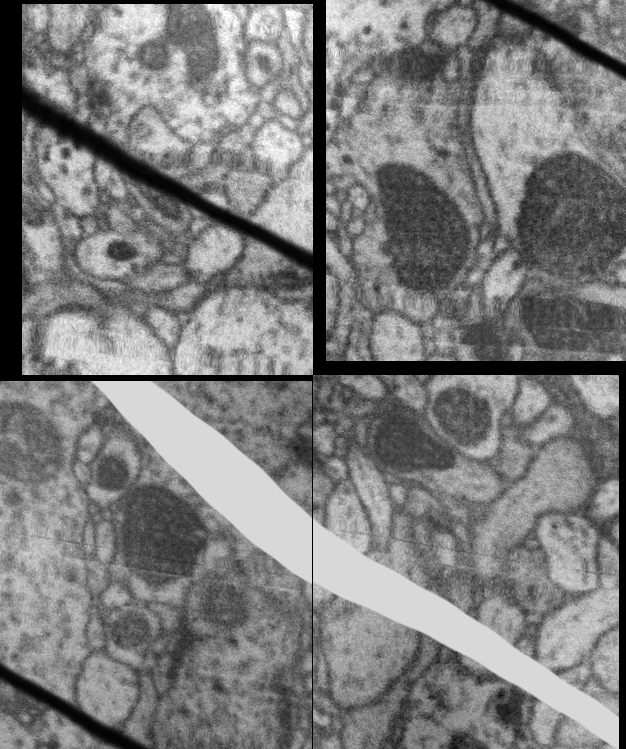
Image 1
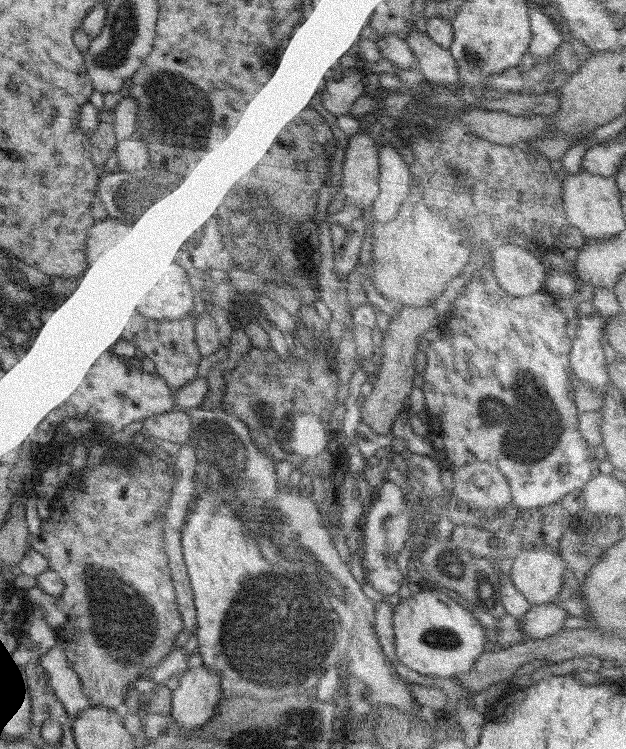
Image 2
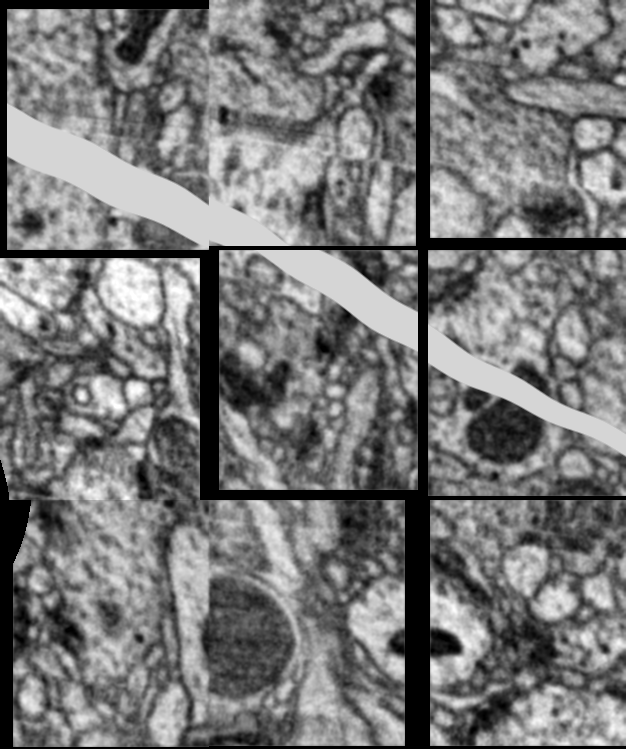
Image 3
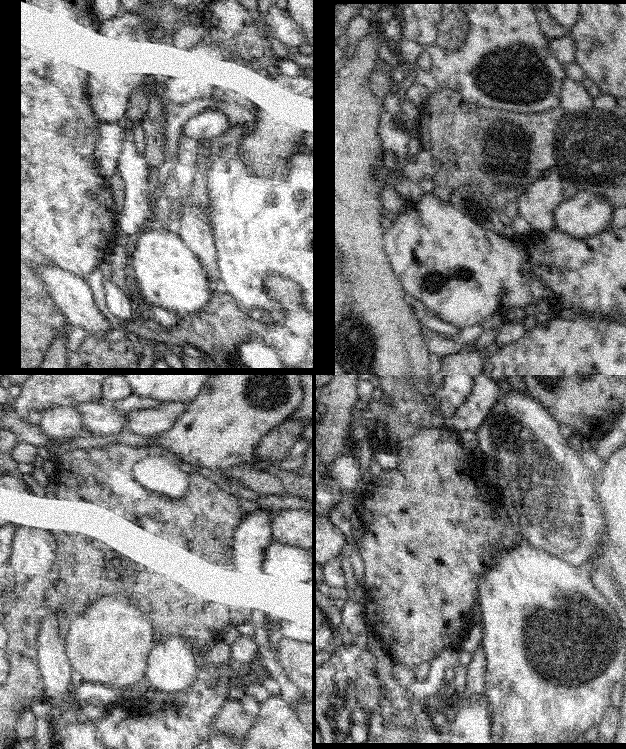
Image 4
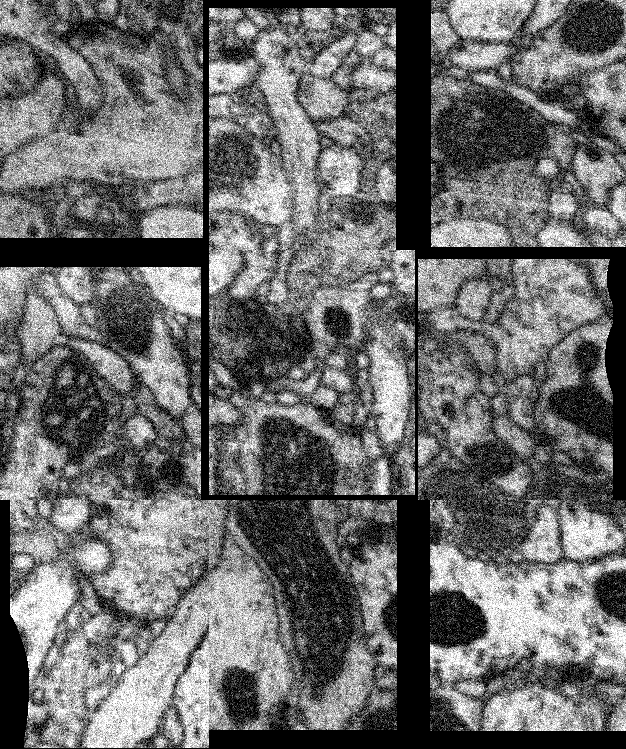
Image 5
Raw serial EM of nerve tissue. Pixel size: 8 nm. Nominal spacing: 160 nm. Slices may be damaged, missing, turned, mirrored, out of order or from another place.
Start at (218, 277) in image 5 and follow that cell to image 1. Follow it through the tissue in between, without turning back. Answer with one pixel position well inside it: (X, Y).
(111, 691)

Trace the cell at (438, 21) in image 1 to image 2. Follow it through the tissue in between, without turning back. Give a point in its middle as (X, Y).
(176, 426)

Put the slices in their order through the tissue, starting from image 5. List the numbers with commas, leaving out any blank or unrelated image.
5, 4, 3, 2, 1

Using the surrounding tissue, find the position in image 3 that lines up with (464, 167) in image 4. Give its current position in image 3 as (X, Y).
(455, 531)

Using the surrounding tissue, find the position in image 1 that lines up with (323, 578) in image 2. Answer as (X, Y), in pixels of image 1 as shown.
(625, 168)

